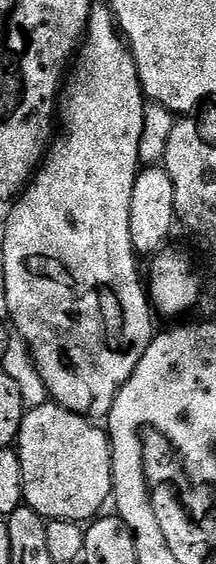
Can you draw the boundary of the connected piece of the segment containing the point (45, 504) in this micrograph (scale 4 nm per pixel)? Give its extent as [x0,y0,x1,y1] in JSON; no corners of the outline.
[18,400,112,524]

